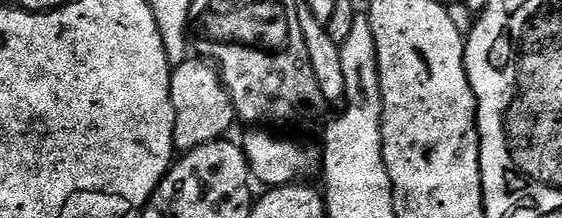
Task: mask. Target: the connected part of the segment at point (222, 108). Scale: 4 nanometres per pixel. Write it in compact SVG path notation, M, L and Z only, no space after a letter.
M195 56L180 62L171 71L171 99L175 113L173 140L176 151L186 152L201 148L201 144L218 142L231 125L236 125L235 103L223 83L218 69L210 61Z

